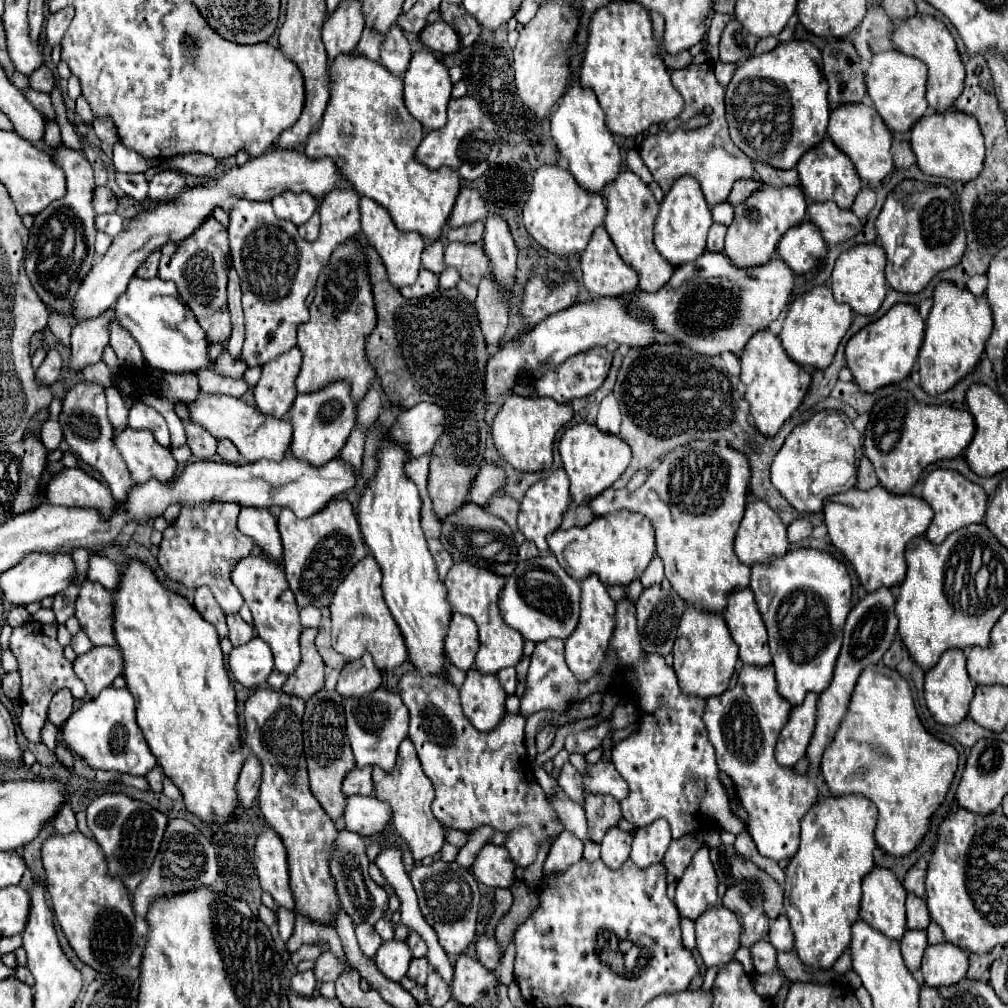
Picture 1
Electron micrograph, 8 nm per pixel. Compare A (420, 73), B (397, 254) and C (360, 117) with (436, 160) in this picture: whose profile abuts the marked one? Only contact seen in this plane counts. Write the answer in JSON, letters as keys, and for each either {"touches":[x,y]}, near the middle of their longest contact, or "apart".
{"A":{"touches":[447,118]},"B":"apart","C":{"touches":[435,169]}}

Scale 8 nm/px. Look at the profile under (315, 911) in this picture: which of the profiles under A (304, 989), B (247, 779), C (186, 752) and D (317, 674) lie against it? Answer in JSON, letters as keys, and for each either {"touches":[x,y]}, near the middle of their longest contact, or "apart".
{"A":"apart","B":{"touches":[261,771]},"C":{"touches":[242,738]},"D":{"touches":[293,695]}}

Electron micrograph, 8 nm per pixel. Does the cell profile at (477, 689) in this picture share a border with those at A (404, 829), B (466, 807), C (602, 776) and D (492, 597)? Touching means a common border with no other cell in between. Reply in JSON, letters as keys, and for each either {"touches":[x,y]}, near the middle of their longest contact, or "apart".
{"A":"apart","B":{"touches":[472,723]},"C":"apart","D":{"touches":[483,673]}}

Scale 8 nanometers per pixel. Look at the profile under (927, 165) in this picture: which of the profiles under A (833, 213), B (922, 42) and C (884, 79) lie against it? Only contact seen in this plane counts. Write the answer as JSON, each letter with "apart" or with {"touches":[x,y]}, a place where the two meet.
{"A":"apart","B":{"touches":[942,114]},"C":{"touches":[918,120]}}

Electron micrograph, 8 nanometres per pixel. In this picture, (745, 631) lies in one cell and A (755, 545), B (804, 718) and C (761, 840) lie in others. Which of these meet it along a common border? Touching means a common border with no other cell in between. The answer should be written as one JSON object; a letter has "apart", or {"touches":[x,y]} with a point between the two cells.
{"A":"apart","B":"apart","C":{"touches":[758,665]}}

